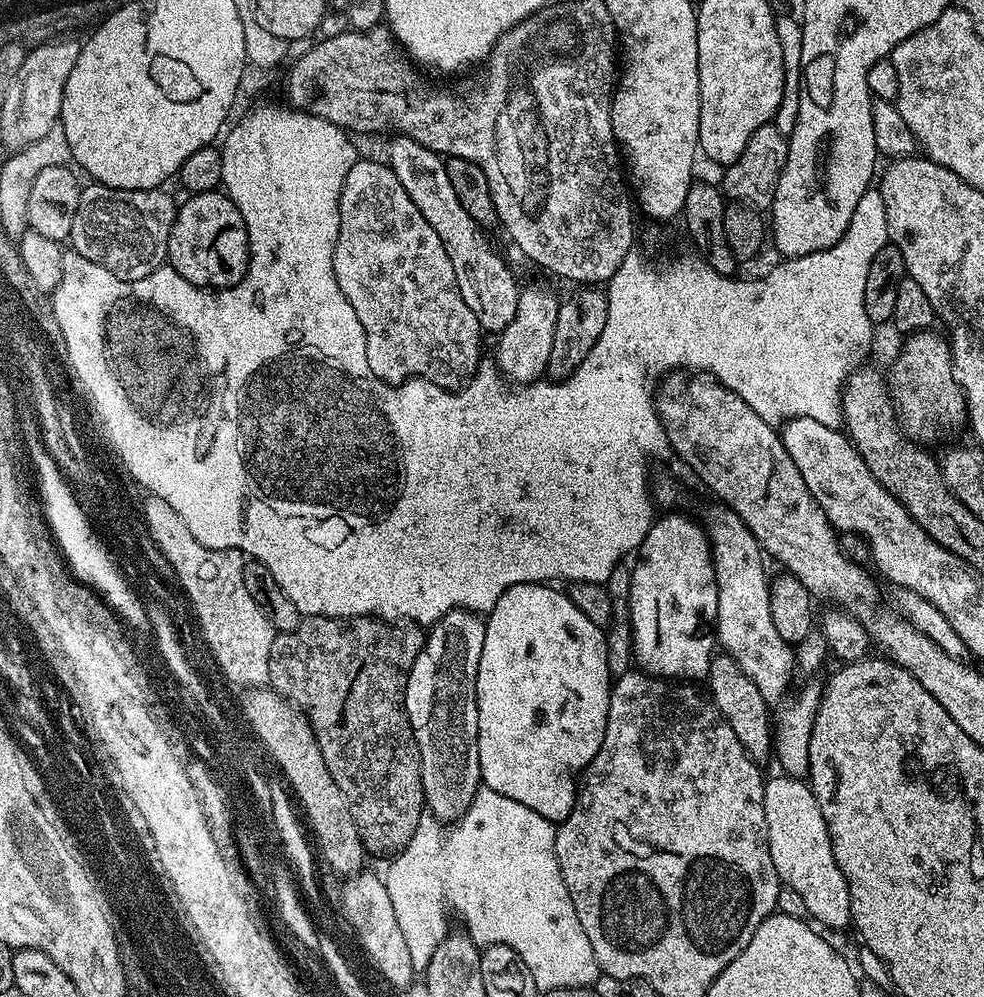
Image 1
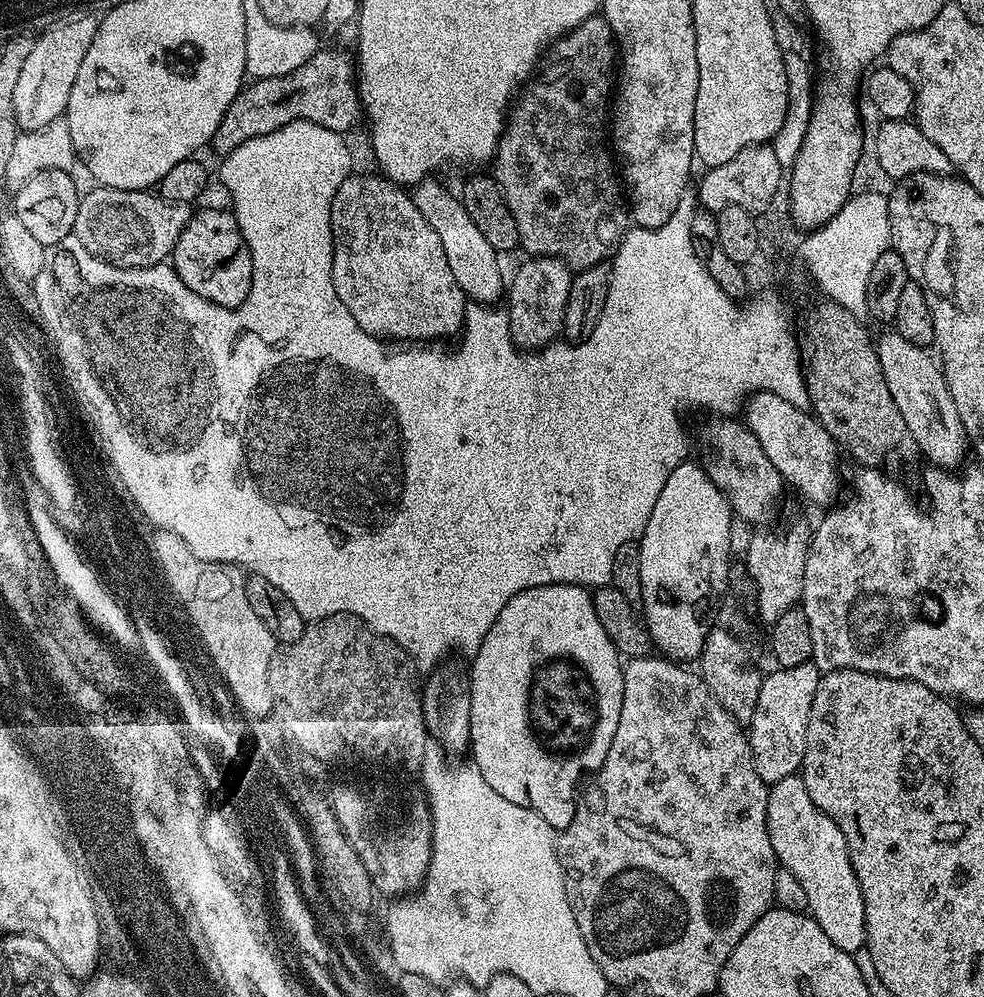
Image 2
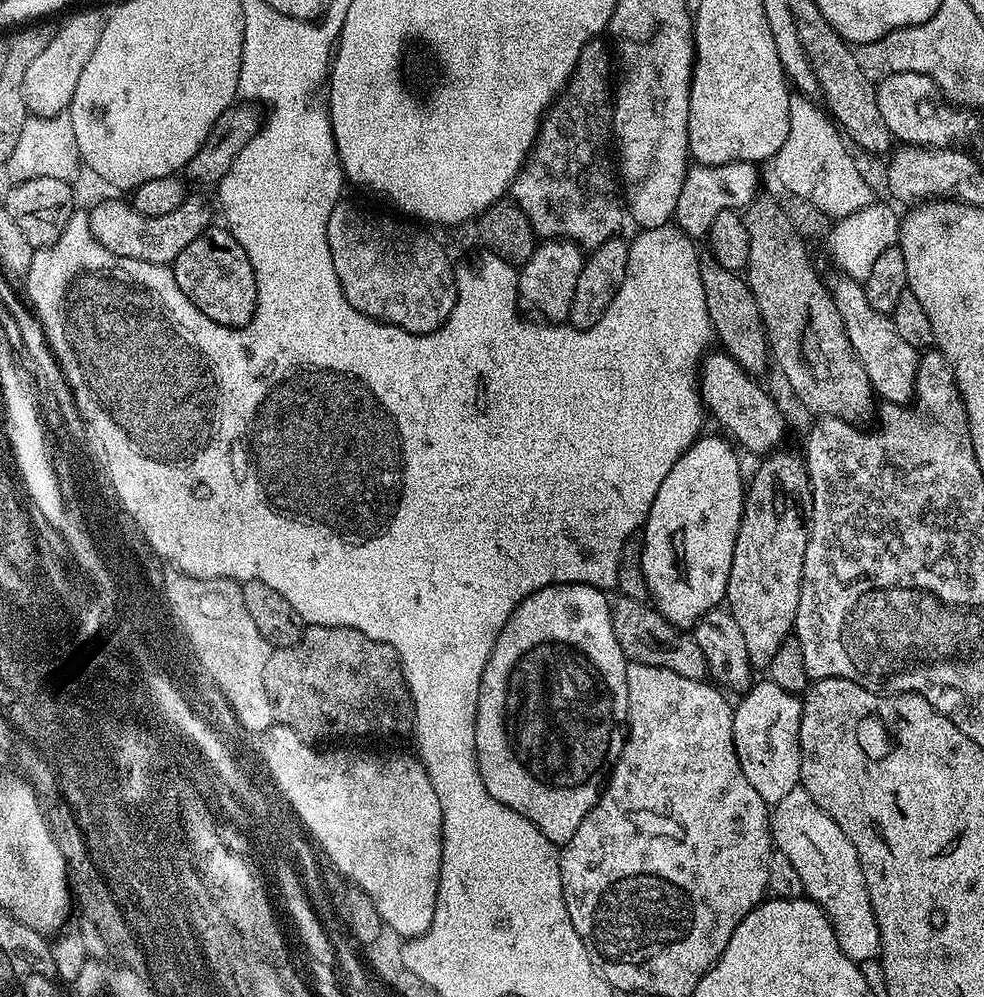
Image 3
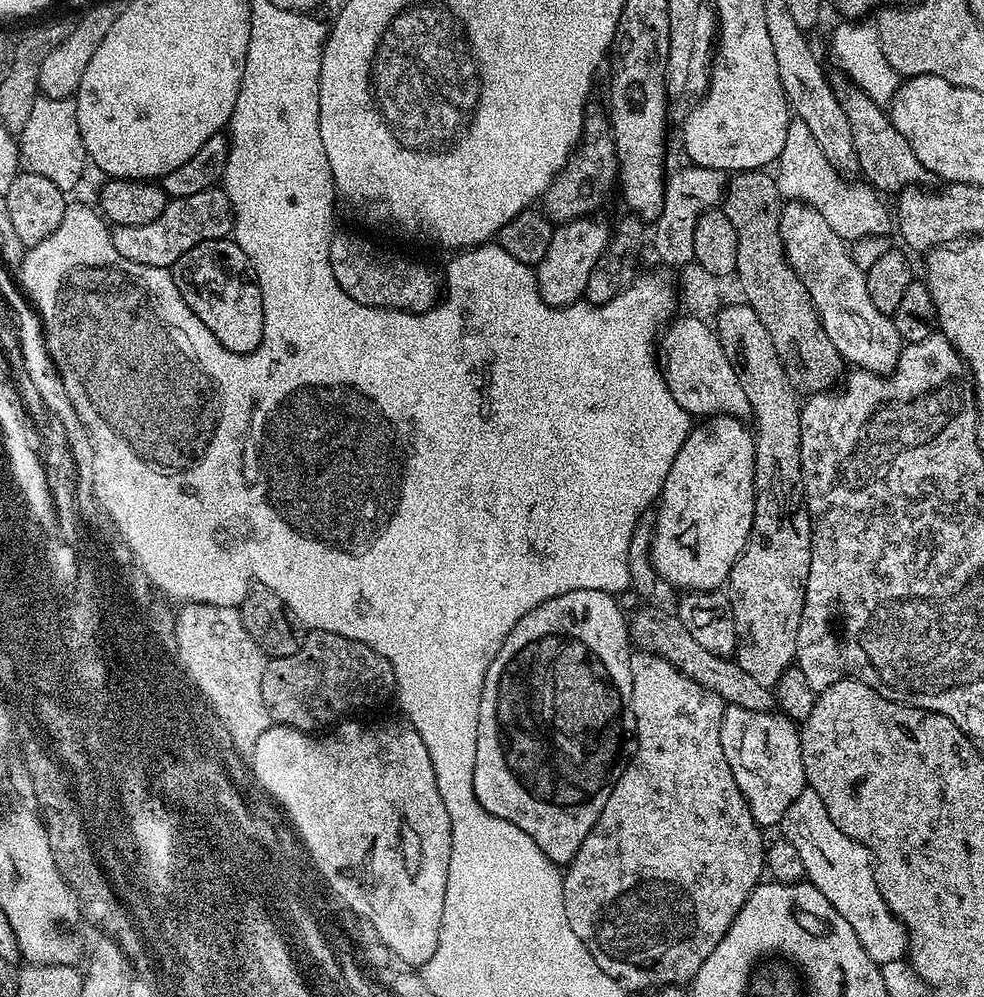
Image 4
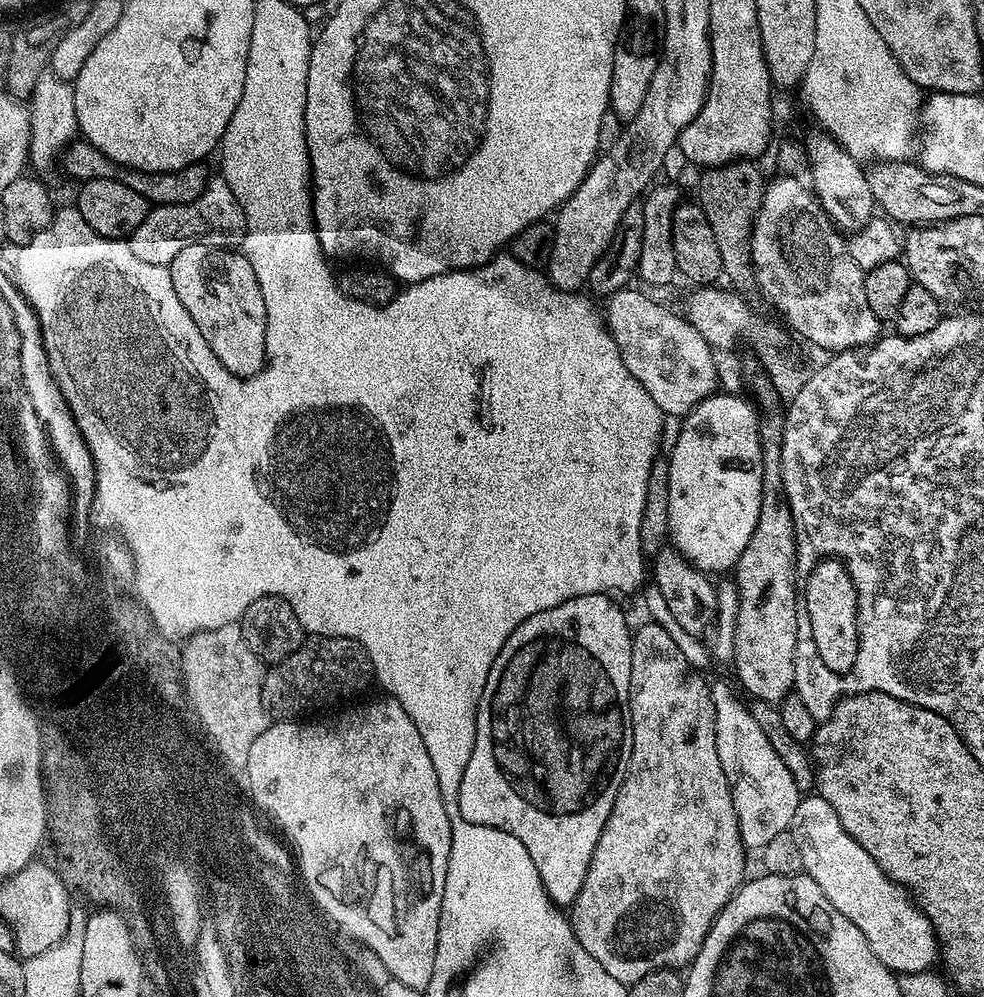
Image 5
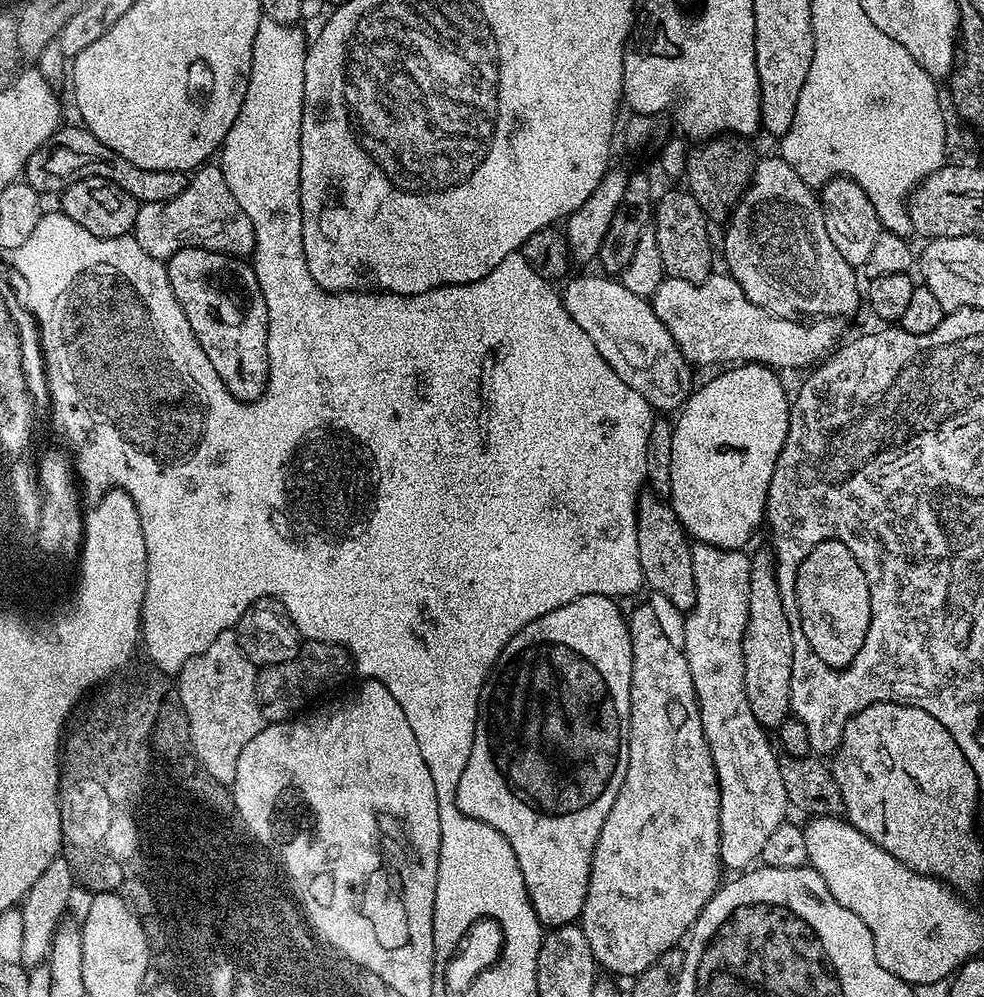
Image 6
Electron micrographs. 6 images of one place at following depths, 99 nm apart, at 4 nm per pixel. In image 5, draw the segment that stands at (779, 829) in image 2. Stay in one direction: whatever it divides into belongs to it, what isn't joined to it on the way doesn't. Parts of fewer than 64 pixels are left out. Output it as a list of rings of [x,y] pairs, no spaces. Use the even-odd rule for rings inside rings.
[[[818,794],[808,795],[798,802],[798,810],[794,810],[790,831],[794,834],[794,842],[798,842],[801,850],[804,872],[811,880],[818,882],[822,894],[826,894],[827,904],[834,906],[838,914],[846,914],[846,918],[850,918],[850,922],[858,926],[860,935],[866,938],[866,942],[870,942],[870,950],[874,950],[876,955],[875,960],[885,964],[892,972],[903,974],[935,969],[942,949],[927,914],[903,884],[895,884],[880,869],[878,862],[874,862],[874,858],[870,858],[870,854],[866,854],[866,850],[862,850],[862,846],[858,846],[858,842],[854,842],[850,834],[846,834],[842,822],[838,822],[838,814],[834,814],[834,806],[830,806],[830,802],[826,802],[826,798]]]

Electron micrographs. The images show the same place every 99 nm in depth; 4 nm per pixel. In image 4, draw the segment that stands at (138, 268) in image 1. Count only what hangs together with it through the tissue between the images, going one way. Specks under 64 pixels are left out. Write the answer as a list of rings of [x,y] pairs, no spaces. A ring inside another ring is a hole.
[[[215,186],[189,197],[169,199],[166,210],[162,210],[162,214],[154,222],[146,226],[115,226],[110,235],[114,250],[118,250],[122,258],[138,262],[142,266],[171,269],[172,265],[178,262],[178,258],[186,254],[186,250],[207,240],[231,237],[233,232],[232,203],[223,187]]]

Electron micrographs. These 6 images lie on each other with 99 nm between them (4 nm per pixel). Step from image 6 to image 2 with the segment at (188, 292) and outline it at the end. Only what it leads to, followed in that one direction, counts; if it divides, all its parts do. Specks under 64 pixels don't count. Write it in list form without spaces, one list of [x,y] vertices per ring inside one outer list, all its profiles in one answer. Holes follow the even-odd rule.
[[[220,208],[197,211],[178,238],[170,264],[194,294],[223,308],[237,308],[250,294],[252,255],[231,211],[223,212]]]

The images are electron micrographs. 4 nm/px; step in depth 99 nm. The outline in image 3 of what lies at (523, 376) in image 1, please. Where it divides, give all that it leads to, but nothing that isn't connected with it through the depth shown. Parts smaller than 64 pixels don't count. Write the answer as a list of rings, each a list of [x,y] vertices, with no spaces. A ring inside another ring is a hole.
[[[544,240],[537,243],[531,258],[519,269],[521,309],[544,322],[567,321],[585,259],[585,249],[572,240]]]

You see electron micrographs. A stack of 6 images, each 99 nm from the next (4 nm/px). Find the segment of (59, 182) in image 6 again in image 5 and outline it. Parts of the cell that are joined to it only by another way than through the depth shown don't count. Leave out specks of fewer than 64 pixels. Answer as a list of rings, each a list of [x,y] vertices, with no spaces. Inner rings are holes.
[[[78,140],[70,144],[68,151],[62,157],[62,166],[67,172],[78,178],[79,181],[92,180],[96,178],[118,179],[132,190],[142,194],[151,205],[160,207],[162,205],[188,205],[195,198],[200,197],[208,185],[210,171],[205,163],[192,164],[180,171],[138,171],[136,169],[121,169],[112,159],[108,158],[100,150],[85,140]]]

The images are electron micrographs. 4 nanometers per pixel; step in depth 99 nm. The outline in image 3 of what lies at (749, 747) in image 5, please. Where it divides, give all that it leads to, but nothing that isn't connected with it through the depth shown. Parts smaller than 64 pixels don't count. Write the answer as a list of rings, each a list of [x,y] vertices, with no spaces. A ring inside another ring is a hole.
[[[764,678],[762,682],[753,683],[751,689],[743,693],[744,700],[735,705],[732,717],[732,741],[738,754],[738,762],[742,772],[746,774],[746,782],[758,790],[758,794],[769,806],[775,806],[790,794],[800,784],[800,727],[802,726],[802,710],[804,709],[801,697],[795,692],[787,692],[772,680]]]

